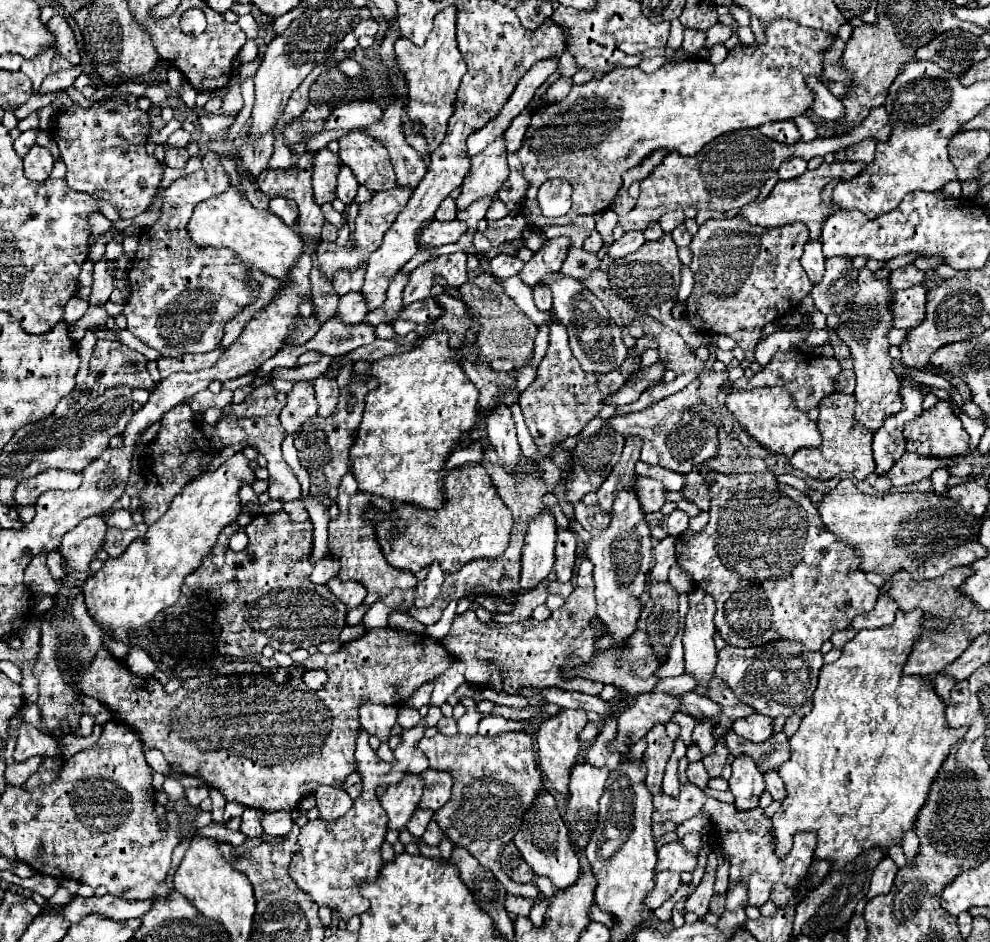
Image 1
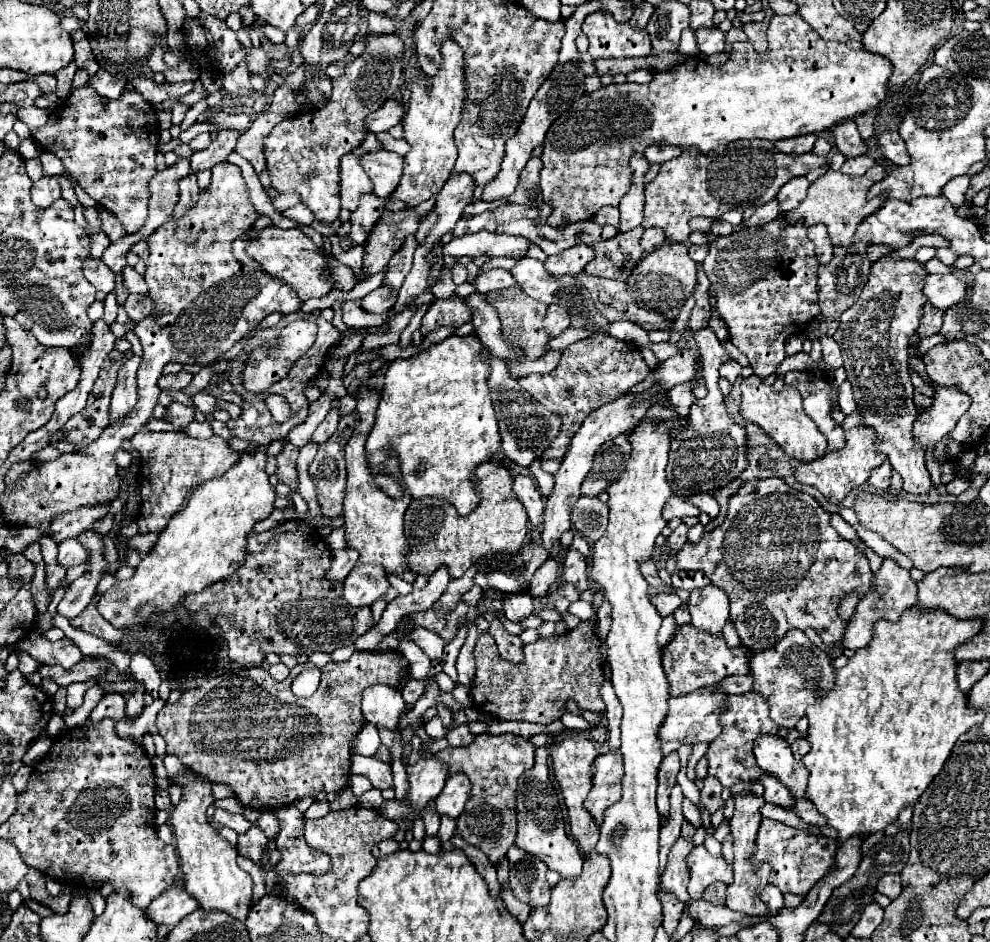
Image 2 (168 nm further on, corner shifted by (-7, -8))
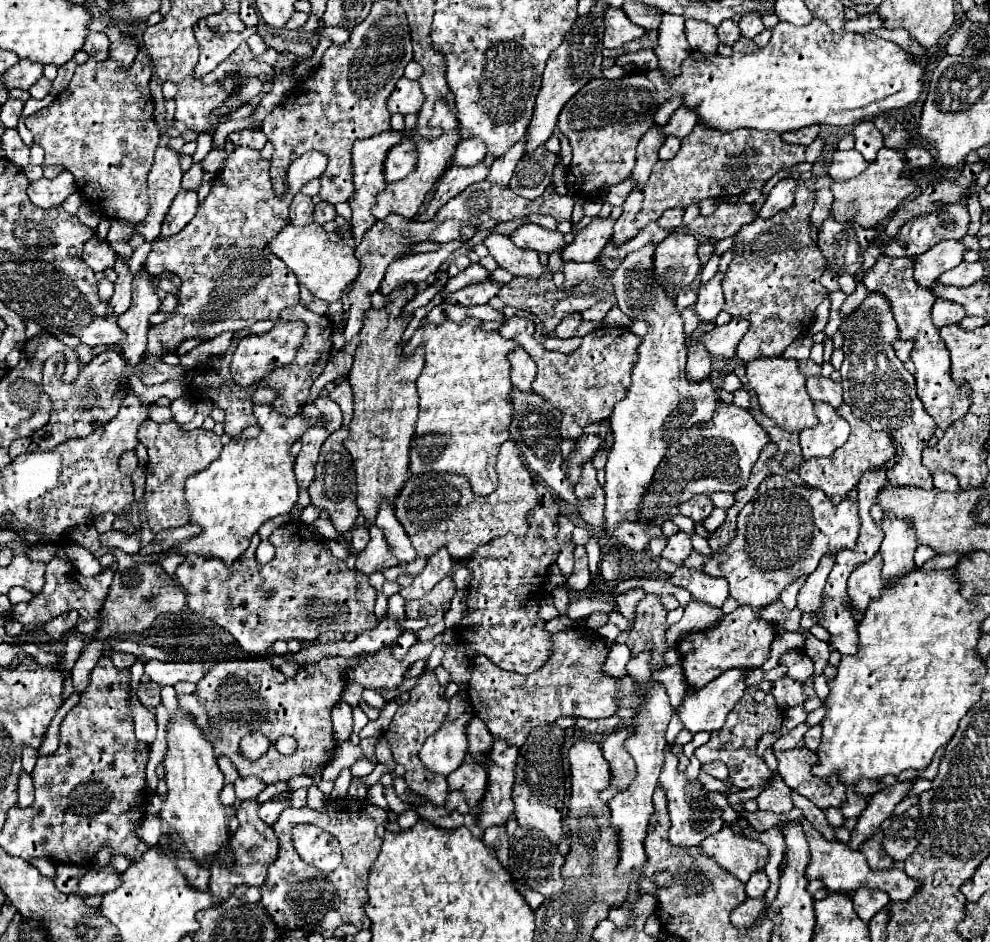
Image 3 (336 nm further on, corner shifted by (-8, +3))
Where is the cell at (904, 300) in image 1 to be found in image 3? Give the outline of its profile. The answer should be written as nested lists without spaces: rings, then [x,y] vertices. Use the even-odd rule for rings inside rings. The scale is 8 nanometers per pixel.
[[[937,300],[935,306],[933,306],[933,310],[931,310],[931,316],[933,316],[933,324],[937,328],[943,328],[947,324],[957,324],[963,318],[967,318],[967,312],[965,312],[963,306],[955,304],[955,302]]]

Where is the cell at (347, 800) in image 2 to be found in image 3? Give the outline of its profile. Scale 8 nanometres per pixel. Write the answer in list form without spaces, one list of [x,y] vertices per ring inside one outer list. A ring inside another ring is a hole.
[[[359,758],[359,760],[351,766],[351,772],[353,772],[353,778],[361,778],[361,776],[371,774],[373,768],[375,768],[375,764],[371,764],[367,758]]]

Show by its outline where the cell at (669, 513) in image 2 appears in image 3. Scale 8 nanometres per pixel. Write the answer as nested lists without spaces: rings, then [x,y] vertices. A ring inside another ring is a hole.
[[[695,496],[695,500],[691,500],[691,504],[683,504],[681,514],[693,518],[697,524],[703,524],[703,520],[711,516],[713,508],[715,508],[715,504],[707,496]]]

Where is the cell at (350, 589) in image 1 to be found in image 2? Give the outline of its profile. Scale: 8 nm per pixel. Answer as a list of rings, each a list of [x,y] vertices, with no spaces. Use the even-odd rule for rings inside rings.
[[[356,565],[344,581],[342,595],[350,605],[366,607],[366,605],[372,605],[382,595],[386,595],[388,587],[390,583],[386,575],[382,575],[382,567],[374,567],[374,565],[358,567]]]

